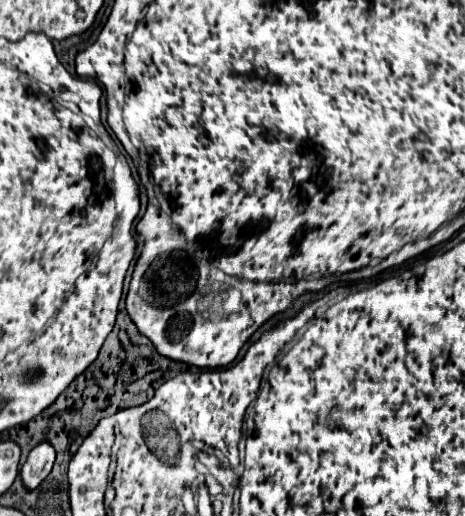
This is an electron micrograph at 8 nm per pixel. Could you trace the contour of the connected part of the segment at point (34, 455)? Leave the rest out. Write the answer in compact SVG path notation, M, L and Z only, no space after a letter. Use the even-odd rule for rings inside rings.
M40 442L36 448L30 450L28 460L22 466L22 480L26 488L34 490L40 486L40 482L50 474L52 464L54 464L54 446L50 442Z

